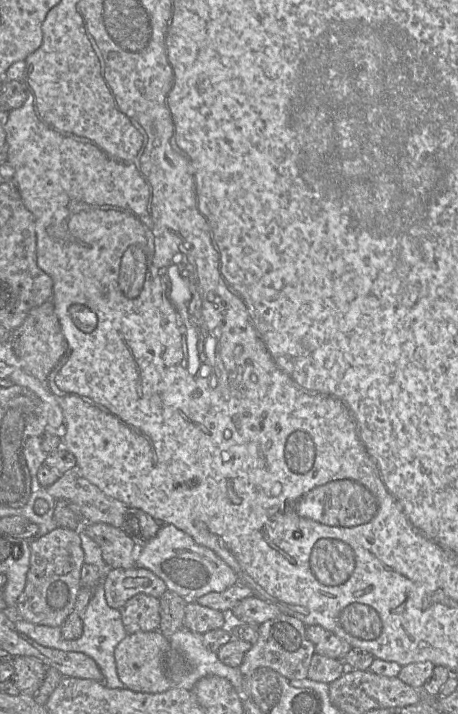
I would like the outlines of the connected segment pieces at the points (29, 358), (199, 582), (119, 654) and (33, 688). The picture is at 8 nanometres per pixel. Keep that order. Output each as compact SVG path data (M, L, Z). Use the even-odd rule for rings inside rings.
M52 300L29 312L24 322L11 332L10 346L20 360L23 369L45 386L46 378L66 352L66 338Z
M162 524L156 536L138 544L135 567L150 570L164 581L168 590L186 600L197 600L211 592L223 592L239 583L233 569L213 550L198 544L172 524Z
M160 631L128 634L115 648L114 657L119 680L134 692L162 693L172 687L164 670L164 657L170 649L169 639Z
M28 656L13 657L12 664L10 681L20 694L34 696L44 680L47 667L40 660Z

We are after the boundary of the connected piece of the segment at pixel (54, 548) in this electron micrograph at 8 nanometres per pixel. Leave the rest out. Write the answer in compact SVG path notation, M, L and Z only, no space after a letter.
M57 527L29 544L30 566L23 592L13 608L13 615L27 622L61 627L72 612L79 590L84 551L77 532Z

